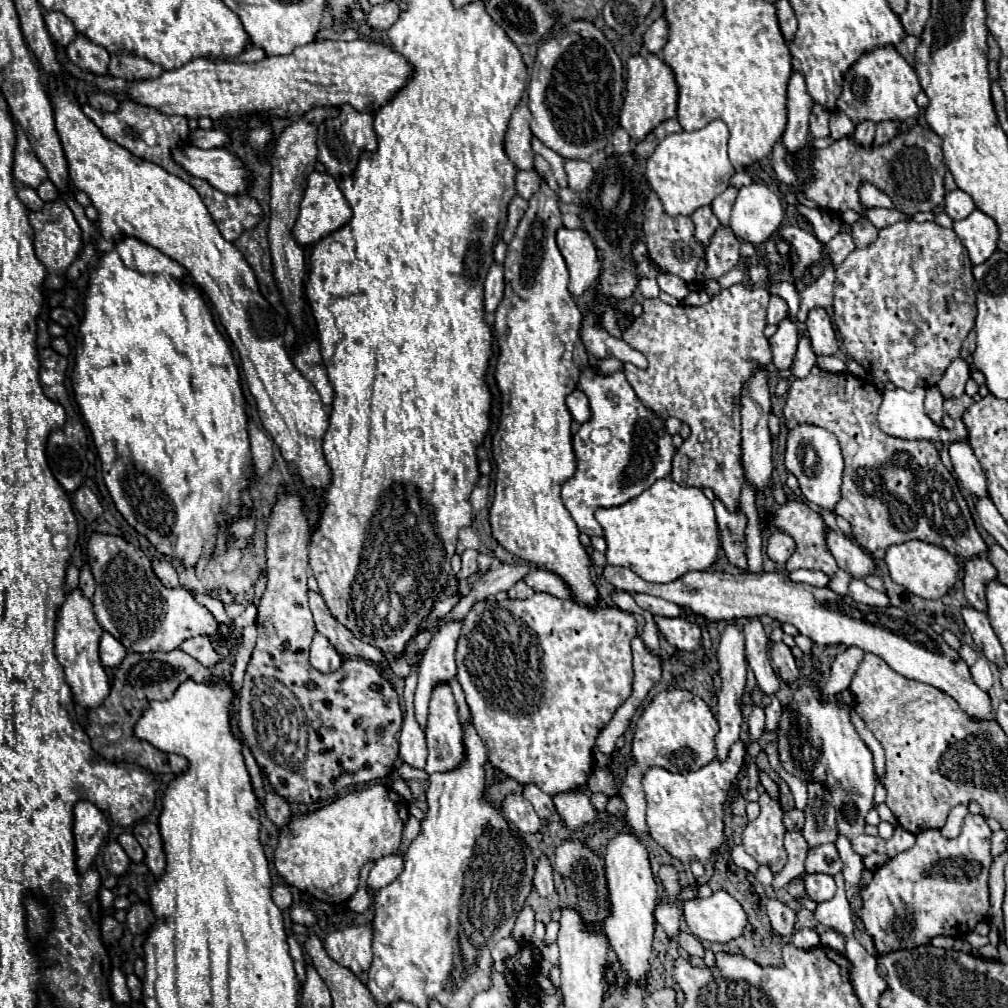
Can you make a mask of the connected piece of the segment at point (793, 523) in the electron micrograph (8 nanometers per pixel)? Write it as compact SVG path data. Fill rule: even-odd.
M790 500L790 502L778 506L772 514L768 514L768 524L774 526L774 528L778 528L780 532L788 534L788 536L796 542L796 550L794 550L794 554L790 556L790 560L786 562L786 570L788 570L788 572L798 570L798 568L808 568L808 570L822 570L822 572L828 574L830 578L838 572L836 560L834 560L834 556L830 554L828 546L826 546L828 526L824 524L822 516L820 516L818 512L814 512L808 504Z

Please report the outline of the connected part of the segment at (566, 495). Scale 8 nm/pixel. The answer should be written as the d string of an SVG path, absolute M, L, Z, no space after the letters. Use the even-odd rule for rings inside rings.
M588 366L582 370L578 388L588 396L592 416L572 440L576 474L562 486L562 502L580 532L602 536L604 530L594 518L596 508L622 506L648 490L656 480L666 478L672 470L674 446L664 428L664 420L642 406L622 372L598 376Z

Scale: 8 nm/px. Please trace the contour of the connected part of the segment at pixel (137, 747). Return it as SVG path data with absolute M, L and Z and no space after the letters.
M182 650L172 652L148 652L148 654L128 654L120 668L116 670L112 690L108 698L96 710L88 710L86 734L92 740L94 752L112 762L136 762L138 766L156 772L156 774L180 774L188 768L188 760L178 754L166 754L156 750L152 744L134 736L134 726L140 720L140 714L146 710L152 700L170 698L176 688L186 682L212 682L214 674L210 668L204 668L200 662L184 654Z

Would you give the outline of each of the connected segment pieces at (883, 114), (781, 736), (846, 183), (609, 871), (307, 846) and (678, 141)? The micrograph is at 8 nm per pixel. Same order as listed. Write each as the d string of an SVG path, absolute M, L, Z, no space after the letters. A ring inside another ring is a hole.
M882 46L878 50L872 50L864 54L844 76L844 90L838 98L838 108L854 122L860 124L864 120L872 122L900 122L904 124L902 130L906 130L910 124L908 120L916 120L920 114L920 108L916 106L914 98L920 92L920 84L916 78L914 68L896 52L892 46Z
M804 682L804 686L796 690L794 700L788 706L784 706L784 712L778 724L778 752L784 768L792 776L804 782L818 780L830 788L834 796L834 806L838 810L838 816L836 816L838 832L852 842L852 848L856 850L856 854L864 858L872 852L882 852L894 858L896 854L914 846L914 836L901 826L897 826L893 837L889 840L868 836L864 832L864 824L866 824L864 816L874 806L872 800L874 800L876 774L872 764L872 752L862 742L862 738L858 736L856 728L850 722L850 706L846 704L836 706L832 700L822 704L820 698L816 696L814 684Z
M916 124L908 132L896 134L888 144L880 148L860 148L854 140L842 138L836 140L826 150L812 152L812 176L804 180L804 194L808 200L814 200L818 206L830 212L838 210L856 210L862 212L862 204L858 198L858 188L862 182L872 182L882 192L886 192L894 206L904 214L916 214L936 210L944 206L944 174L946 166L942 160L942 148L936 142L926 142L922 136L922 128ZM922 178L922 184L920 184Z
M616 832L606 846L604 854L606 878L610 890L612 912L604 922L610 946L616 950L618 960L628 972L628 982L644 982L650 974L650 950L654 936L654 910L658 906L658 888L650 868L648 848L640 842L634 832Z
M370 784L354 790L324 808L290 816L280 828L278 852L274 852L276 872L288 886L324 902L342 904L356 892L360 870L366 862L390 856L398 850L406 820L408 804L392 788Z
M714 120L696 132L670 134L658 144L646 160L646 178L670 216L690 216L696 208L708 206L728 188L728 180L736 170L730 164L726 150L728 128L722 120Z

